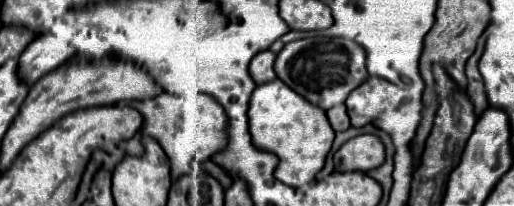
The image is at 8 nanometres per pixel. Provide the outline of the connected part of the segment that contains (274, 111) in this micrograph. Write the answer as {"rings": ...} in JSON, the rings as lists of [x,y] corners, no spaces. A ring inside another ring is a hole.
{"rings":[[[274,79],[254,89],[250,97],[248,119],[254,145],[259,149],[272,151],[280,159],[274,171],[274,177],[278,181],[288,187],[302,187],[314,181],[316,173],[324,167],[326,155],[334,141],[334,129],[320,107],[308,103],[280,79]]]}

